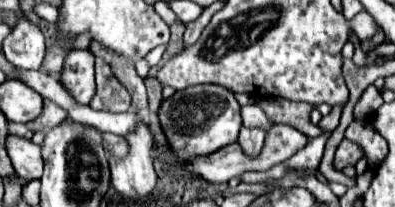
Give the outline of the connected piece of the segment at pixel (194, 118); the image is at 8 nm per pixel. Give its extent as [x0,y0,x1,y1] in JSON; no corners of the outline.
[159,85,243,159]

